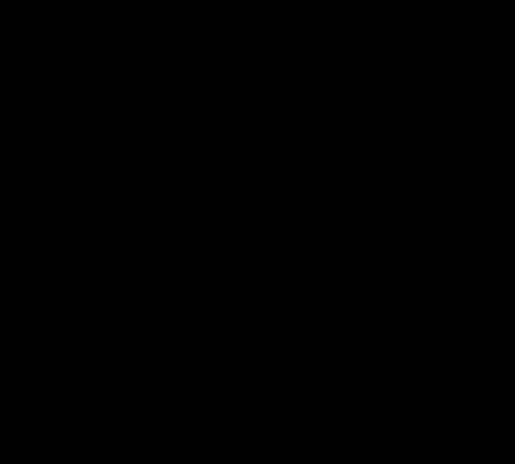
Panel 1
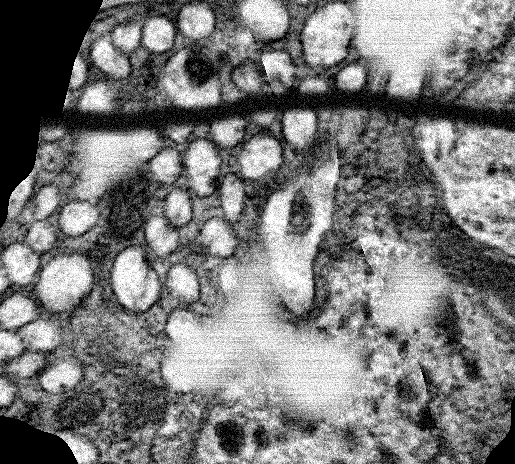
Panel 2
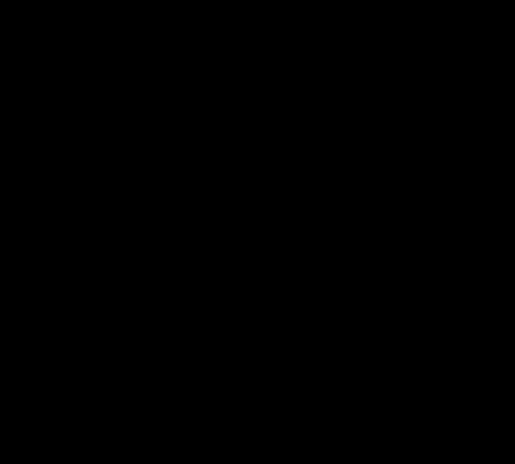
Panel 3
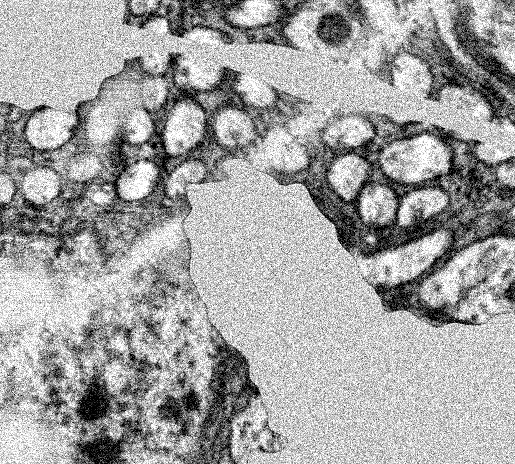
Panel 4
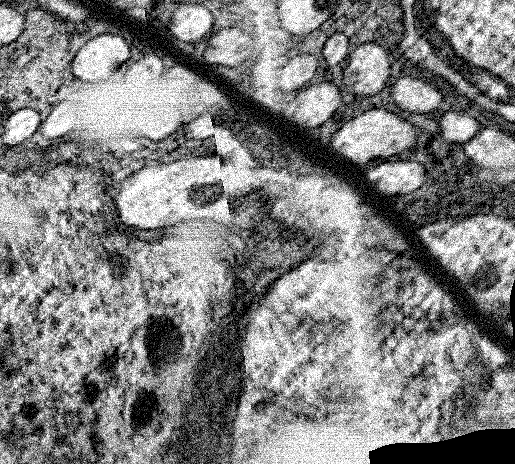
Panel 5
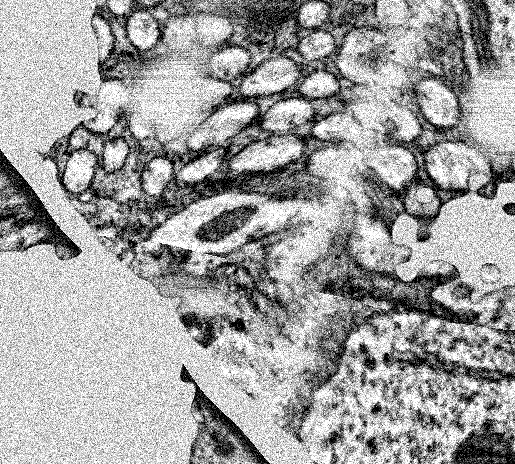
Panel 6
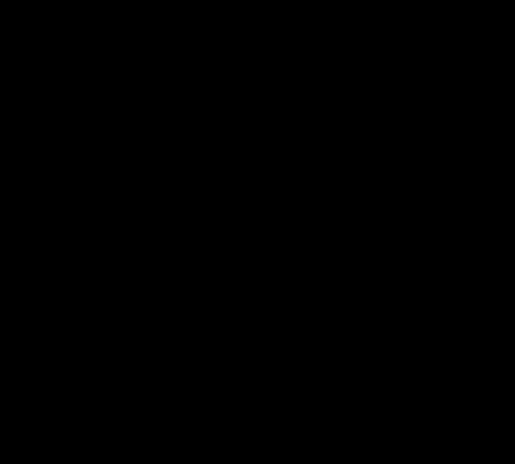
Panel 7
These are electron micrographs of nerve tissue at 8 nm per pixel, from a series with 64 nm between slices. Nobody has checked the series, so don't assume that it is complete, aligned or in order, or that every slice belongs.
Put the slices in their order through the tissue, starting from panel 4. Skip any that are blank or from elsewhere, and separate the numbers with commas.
4, 6, 2, 5

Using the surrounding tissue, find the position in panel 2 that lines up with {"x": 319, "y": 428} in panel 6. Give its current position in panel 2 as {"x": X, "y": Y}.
{"x": 479, "y": 223}

